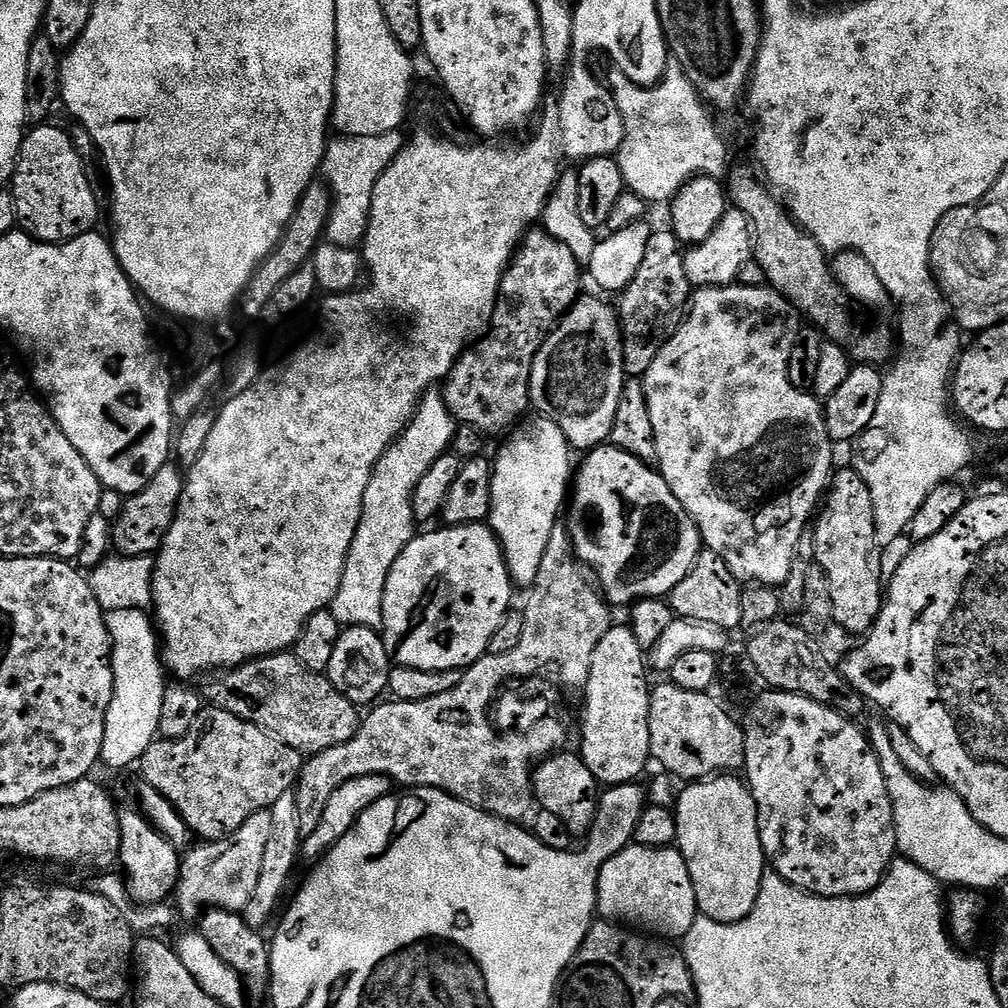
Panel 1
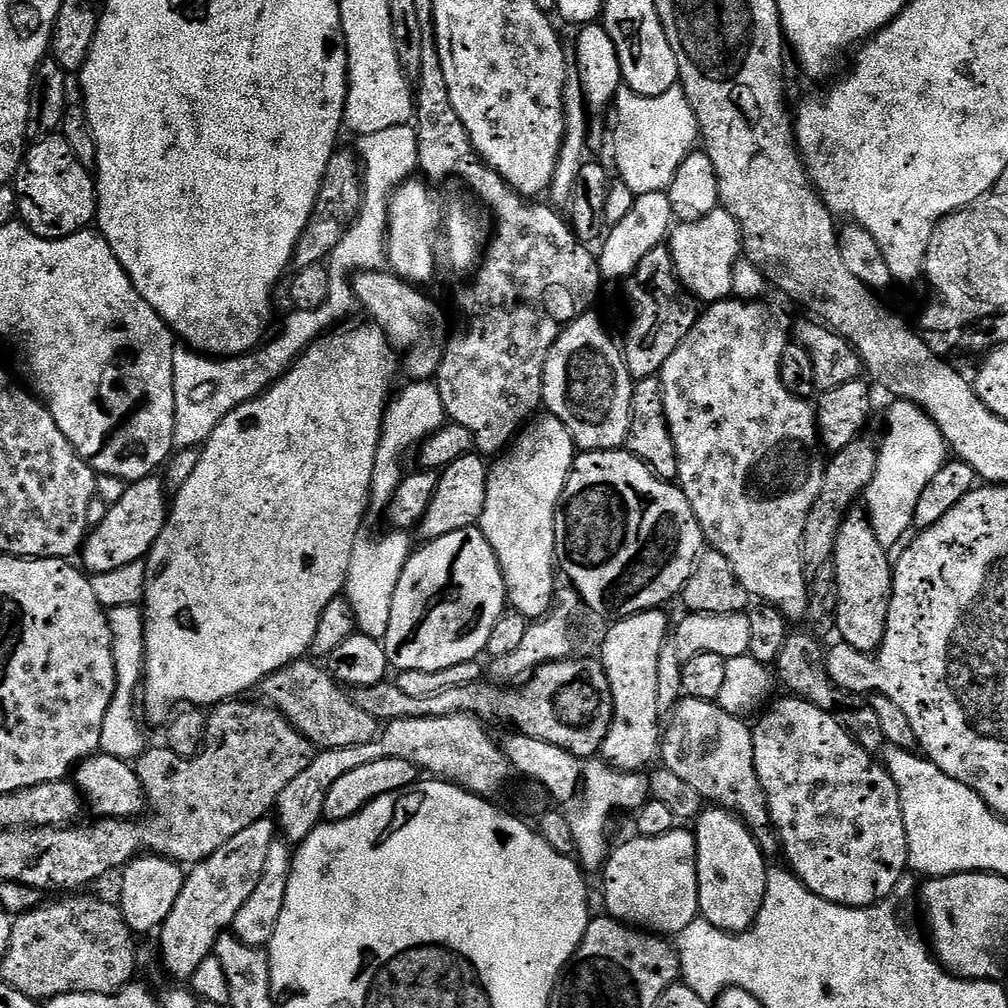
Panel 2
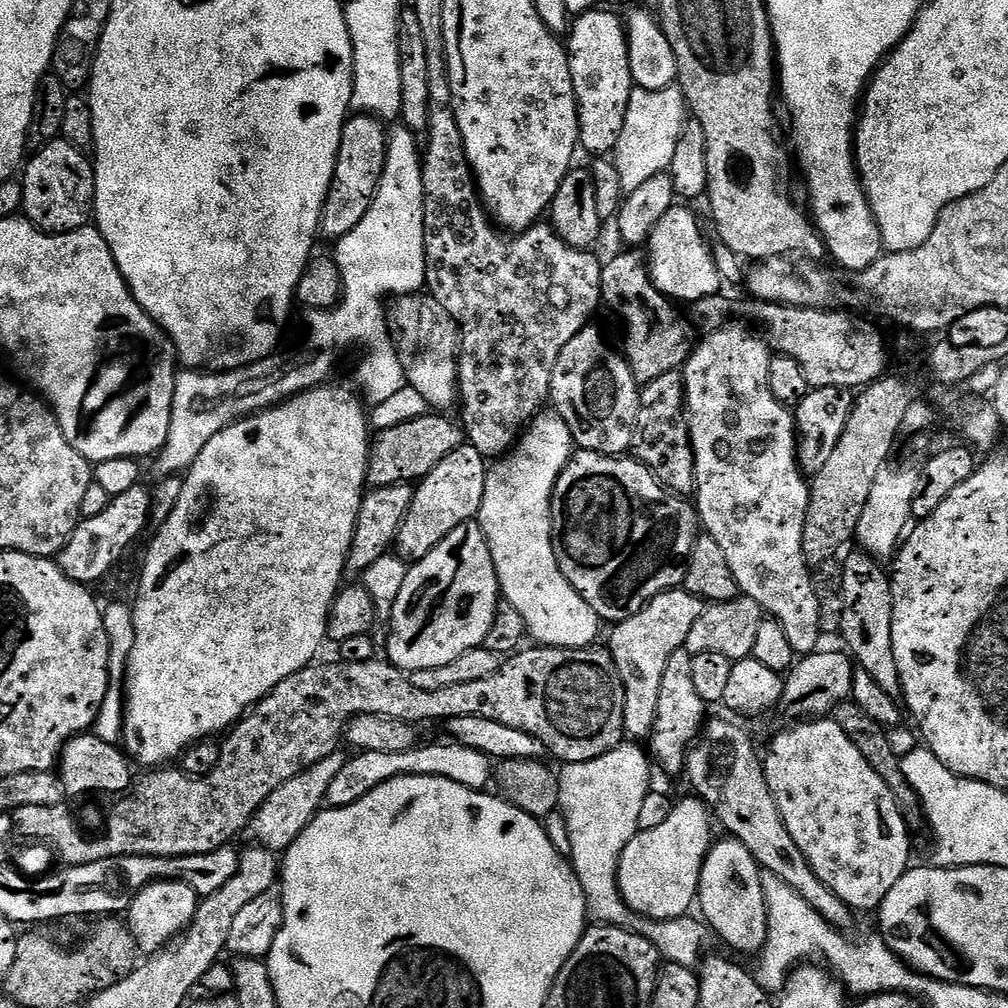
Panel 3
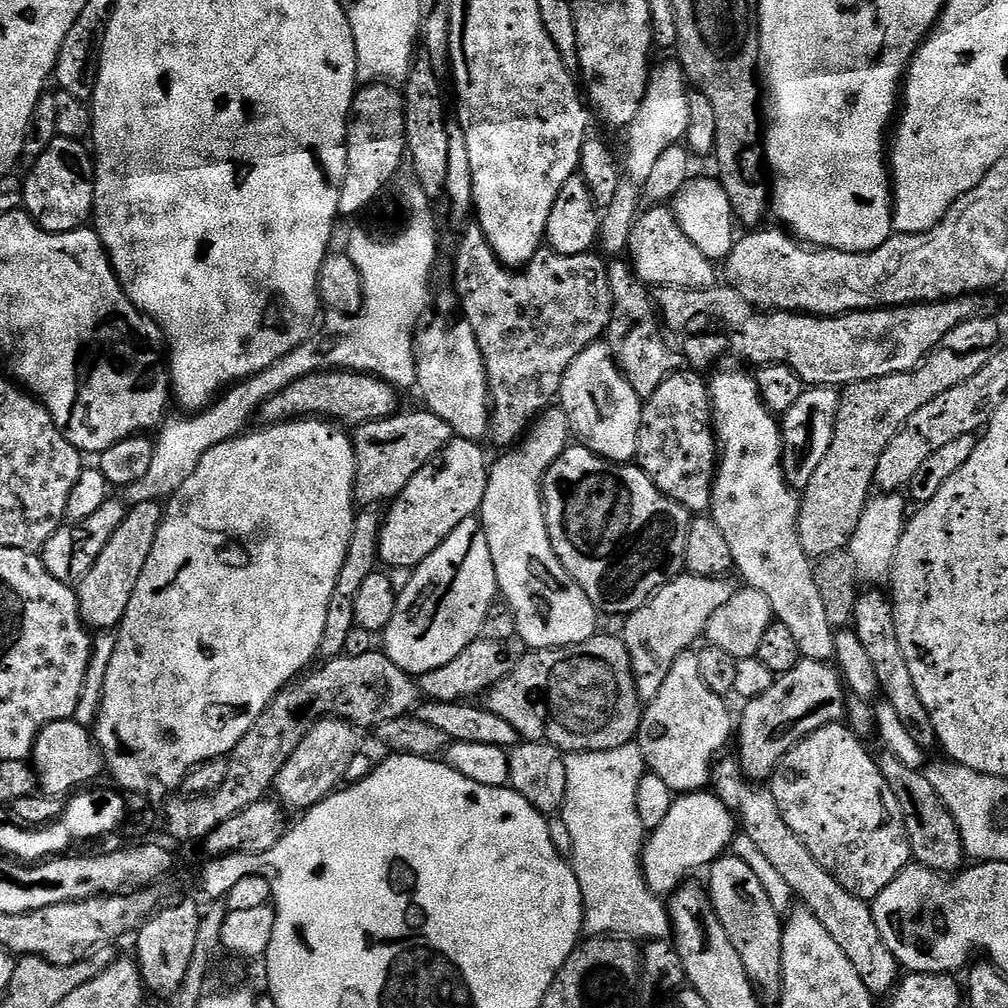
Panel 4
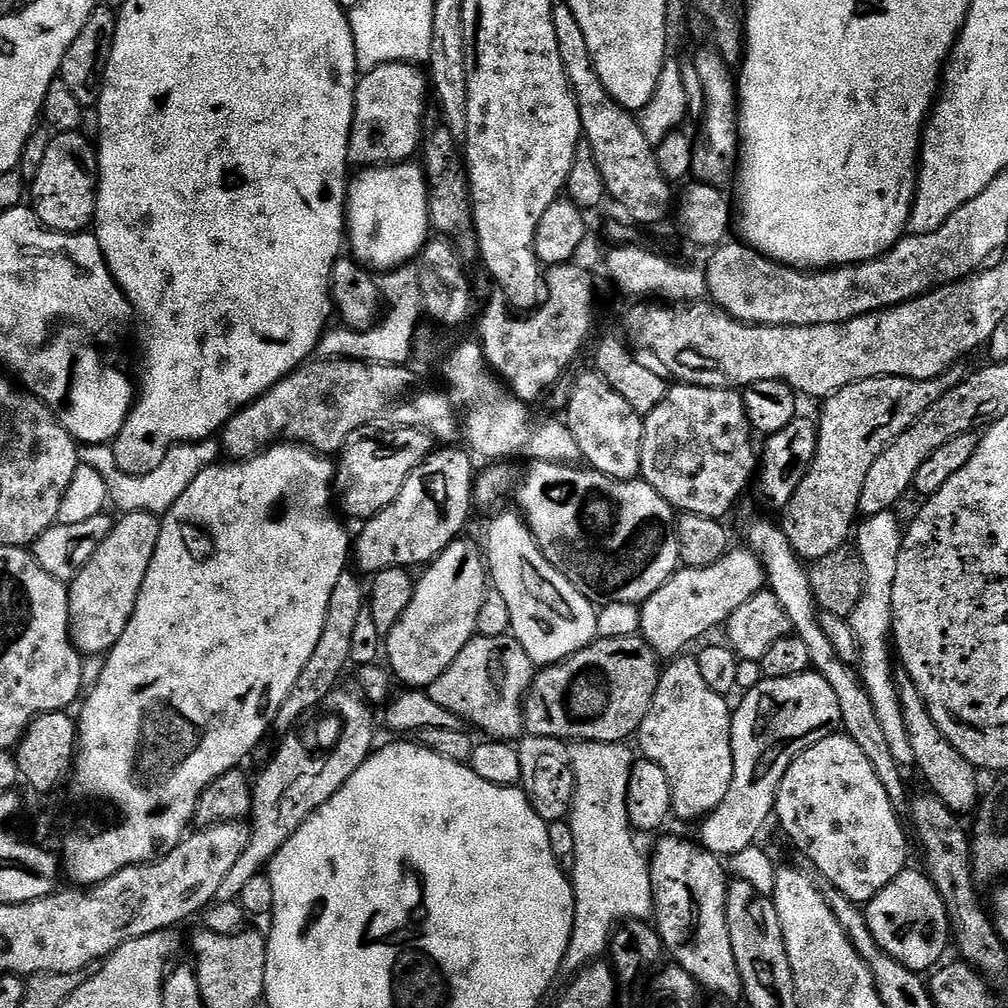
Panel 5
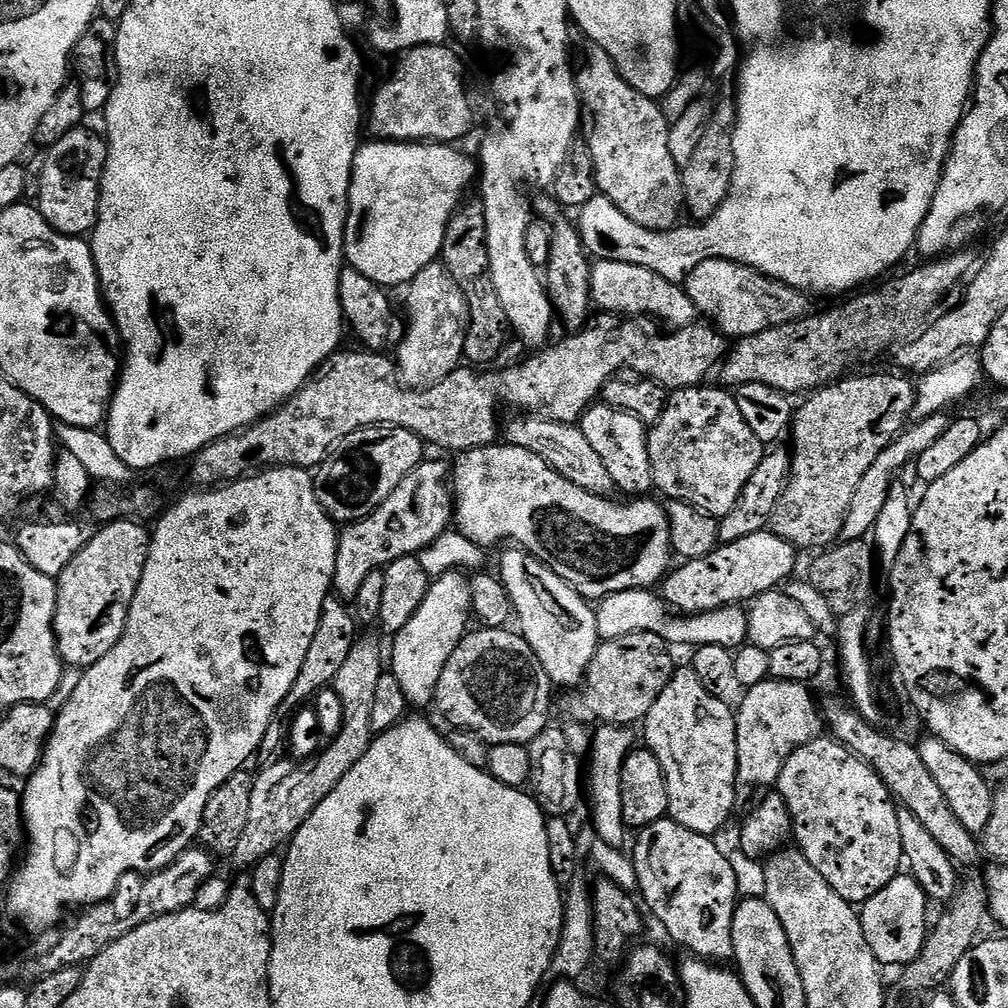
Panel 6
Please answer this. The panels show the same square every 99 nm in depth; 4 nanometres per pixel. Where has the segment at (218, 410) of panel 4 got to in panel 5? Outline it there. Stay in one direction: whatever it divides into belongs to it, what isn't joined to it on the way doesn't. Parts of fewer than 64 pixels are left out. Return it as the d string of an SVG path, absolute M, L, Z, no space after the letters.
M216 438L194 440L190 444L175 444L166 454L166 458L158 462L153 472L145 476L131 476L117 469L116 455L112 453L108 444L85 444L80 448L80 463L90 466L102 476L111 507L120 508L121 513L155 512L163 514L167 512L170 506L174 506L174 502L178 502L178 498L182 498L182 494L186 494L190 482L194 482L194 478L198 478L202 470L211 468L217 463L221 456L220 441Z

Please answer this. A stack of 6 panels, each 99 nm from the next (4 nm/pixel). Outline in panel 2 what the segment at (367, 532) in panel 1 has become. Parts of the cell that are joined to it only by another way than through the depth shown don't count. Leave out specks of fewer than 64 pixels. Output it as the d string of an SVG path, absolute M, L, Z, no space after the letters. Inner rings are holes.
M413 380L405 383L405 388L395 393L384 410L384 421L378 438L378 450L374 454L374 474L372 475L372 495L370 508L373 513L383 513L394 498L394 490L406 475L404 459L408 451L419 449L428 437L444 427L446 417L442 406L442 394L438 394L432 380ZM388 530L385 536L362 534L356 540L342 595L354 610L357 633L381 642L386 638L386 630L390 630L394 590L398 590L398 578L402 578L402 570L414 551L414 543L408 536L411 535L404 530Z

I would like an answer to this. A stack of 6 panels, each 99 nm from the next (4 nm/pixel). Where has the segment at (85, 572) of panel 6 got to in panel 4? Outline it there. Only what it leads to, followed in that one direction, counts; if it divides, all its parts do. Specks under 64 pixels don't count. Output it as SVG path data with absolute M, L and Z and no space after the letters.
M159 500L132 504L122 526L106 544L106 550L98 556L94 570L90 570L90 574L86 574L86 578L79 584L80 615L89 629L115 629L124 621L126 606L130 606L130 598L134 598L134 586L138 586L138 578L142 578L150 550L154 550L154 538L160 523L164 521L164 510L165 505Z

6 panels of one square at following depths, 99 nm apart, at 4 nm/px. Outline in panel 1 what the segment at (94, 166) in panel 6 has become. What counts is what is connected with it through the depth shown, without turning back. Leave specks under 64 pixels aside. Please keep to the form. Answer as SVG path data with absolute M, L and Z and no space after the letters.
M45 122L33 127L25 135L20 147L20 156L16 159L16 172L10 181L19 231L27 232L43 244L64 244L68 240L78 238L83 232L93 231L97 225L96 196L92 193L92 188L94 184L88 178L85 162L72 145L72 137L67 131L55 128L52 122Z

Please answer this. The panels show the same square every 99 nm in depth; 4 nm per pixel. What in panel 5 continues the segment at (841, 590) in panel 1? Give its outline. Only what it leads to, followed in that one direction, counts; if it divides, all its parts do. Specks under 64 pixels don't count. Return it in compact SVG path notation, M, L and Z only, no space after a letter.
M900 670L894 676L898 702L902 704L902 719L906 721L906 734L910 738L910 746L914 750L914 768L924 775L927 791L933 792L950 811L965 814L977 807L982 800L978 769L970 763L961 752L938 730L938 722L934 722L931 710L926 706L924 695L910 678L910 674Z

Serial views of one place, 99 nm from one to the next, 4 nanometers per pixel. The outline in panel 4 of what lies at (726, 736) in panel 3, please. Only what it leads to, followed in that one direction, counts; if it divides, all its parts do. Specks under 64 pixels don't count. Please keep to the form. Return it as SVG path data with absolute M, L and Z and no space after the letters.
M717 759L712 769L715 799L721 800L734 813L743 835L748 836L750 842L762 850L762 858L770 861L770 866L782 874L793 897L802 902L803 907L810 909L814 918L818 918L818 922L822 922L822 927L830 933L830 938L842 946L846 958L850 958L854 970L858 970L858 978L866 982L866 990L870 990L873 997L887 997L902 975L902 965L894 958L890 946L882 942L878 934L878 922L874 922L871 903L850 894L846 886L838 886L838 882L834 882L834 878L830 878L830 874L818 866L814 854L802 846L798 834L786 826L786 818L782 818L782 810L778 810L778 802L774 802L772 791L749 780L740 768L739 759L724 759Z

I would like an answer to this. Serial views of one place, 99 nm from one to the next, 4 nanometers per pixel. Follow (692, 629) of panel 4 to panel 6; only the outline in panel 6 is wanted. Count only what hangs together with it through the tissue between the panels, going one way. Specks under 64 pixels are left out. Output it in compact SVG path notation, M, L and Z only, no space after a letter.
M771 530L749 534L747 538L738 538L738 542L720 544L710 554L706 554L706 558L685 560L679 565L681 568L673 567L663 581L662 597L673 613L686 616L718 610L720 607L740 606L745 602L758 599L762 594L777 591L795 573L792 571L796 568L796 556L798 556L798 549L790 542L778 538L778 534L774 534Z

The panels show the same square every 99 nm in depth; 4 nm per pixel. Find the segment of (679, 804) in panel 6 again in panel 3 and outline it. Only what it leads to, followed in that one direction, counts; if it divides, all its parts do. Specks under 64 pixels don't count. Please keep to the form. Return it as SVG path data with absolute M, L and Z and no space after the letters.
M685 647L680 648L666 662L666 674L662 674L662 686L658 690L658 714L654 718L650 737L650 756L668 776L676 776L685 771L688 749L696 743L706 723L706 705L698 698L698 690L694 690L694 674L690 670L692 655Z

